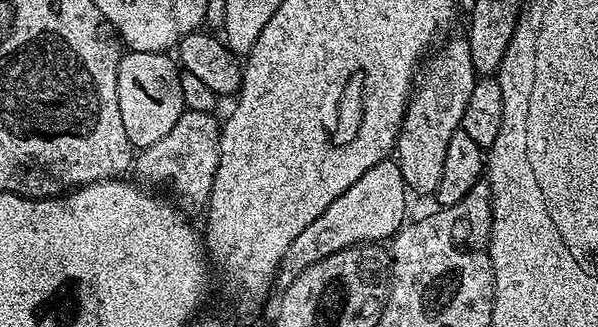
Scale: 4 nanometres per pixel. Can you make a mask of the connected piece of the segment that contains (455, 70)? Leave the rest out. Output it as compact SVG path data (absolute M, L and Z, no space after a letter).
M468 38L449 39L443 43L418 66L409 104L401 119L401 132L397 135L395 158L399 173L403 173L406 188L417 195L432 196L436 192L439 177L443 177L443 157L447 157L451 133L459 130L463 109L467 109L471 89L475 89L479 78L471 61Z

